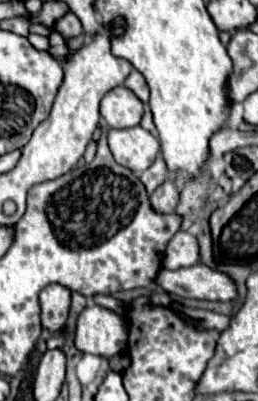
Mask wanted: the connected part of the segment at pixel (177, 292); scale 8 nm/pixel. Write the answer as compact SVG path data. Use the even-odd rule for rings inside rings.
M194 264L178 268L174 272L162 270L158 274L158 286L176 298L200 298L200 300L234 300L238 290L234 280L220 270L212 270L206 264Z

